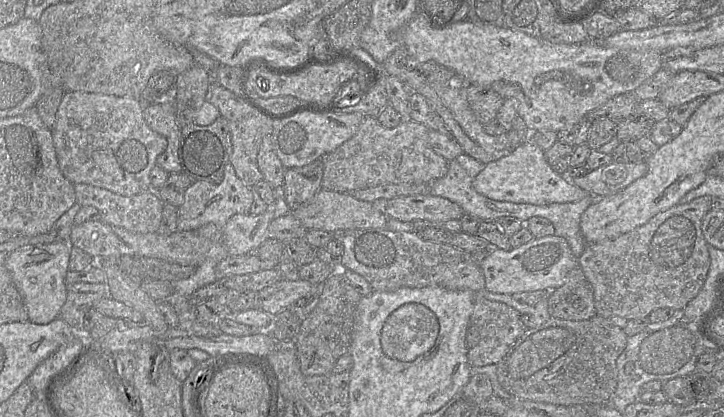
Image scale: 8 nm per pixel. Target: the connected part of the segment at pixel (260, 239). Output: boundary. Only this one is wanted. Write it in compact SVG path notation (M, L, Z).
M275 203L259 215L235 214L223 227L223 244L229 256L241 256L256 252L268 239L268 226L274 219Z

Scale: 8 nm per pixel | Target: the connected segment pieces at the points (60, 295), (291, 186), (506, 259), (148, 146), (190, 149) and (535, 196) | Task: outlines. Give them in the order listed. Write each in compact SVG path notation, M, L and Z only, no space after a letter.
M55 241L30 245L8 253L4 265L21 295L30 322L43 325L59 317L68 292L65 276L68 272L70 248L67 241Z
M321 159L285 170L284 183L279 195L286 200L290 211L310 202L322 189L323 163Z
M557 235L533 238L526 244L508 251L493 248L480 269L485 279L485 289L500 294L532 291L551 291L562 286L568 273L578 265L568 242Z
M66 91L52 128L58 165L65 178L72 184L85 183L122 196L152 190L150 172L167 141L150 129L143 110L144 104L133 97Z
M220 116L208 126L195 123L182 123L180 132L179 161L182 172L193 181L204 180L215 184L221 183L224 168L232 154L232 141L229 121Z
M529 137L499 159L485 164L473 178L472 186L479 194L492 200L533 205L578 202L588 195L556 173L547 163L545 151Z

